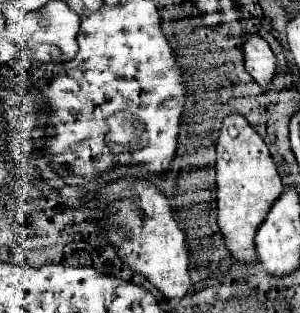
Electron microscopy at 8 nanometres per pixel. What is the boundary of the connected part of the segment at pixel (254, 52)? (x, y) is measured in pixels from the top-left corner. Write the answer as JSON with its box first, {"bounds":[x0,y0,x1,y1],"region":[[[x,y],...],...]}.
{"bounds":[242,33,276,91],"region":[[[246,33],[242,51],[244,51],[246,71],[252,75],[252,79],[256,79],[262,85],[264,91],[268,91],[268,85],[276,73],[276,57],[272,49],[262,37],[254,33]]]}

